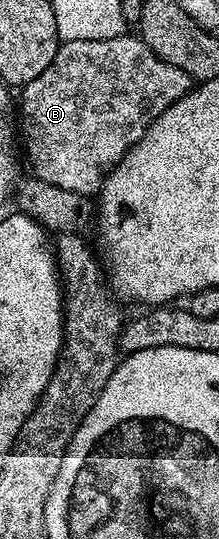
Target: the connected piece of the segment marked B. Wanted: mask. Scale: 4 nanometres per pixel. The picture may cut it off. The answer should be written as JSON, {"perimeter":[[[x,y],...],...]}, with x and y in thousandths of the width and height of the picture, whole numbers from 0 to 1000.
{"perimeter":[[[603,61],[475,72],[447,80],[279,80],[251,98],[251,113],[233,113],[233,121],[215,121],[215,128],[196,128],[196,135],[178,135],[178,143],[160,143],[160,147],[169,154],[205,154],[205,161],[142,161],[114,156],[91,171],[91,176],[100,174],[96,199],[87,191],[87,243],[100,252],[114,249],[114,280],[132,286],[137,306],[151,308],[146,323],[205,338],[228,338],[247,351],[324,353],[384,365],[438,364],[457,356],[461,341],[479,338],[479,327],[511,317],[516,308],[626,267],[626,260],[662,252],[680,234],[758,202],[799,195],[799,187],[817,187],[817,180],[836,180],[872,167],[868,143],[854,135],[836,135],[836,128],[799,128],[799,121],[763,121],[763,113],[744,113],[721,102],[689,98],[680,85]]]}

